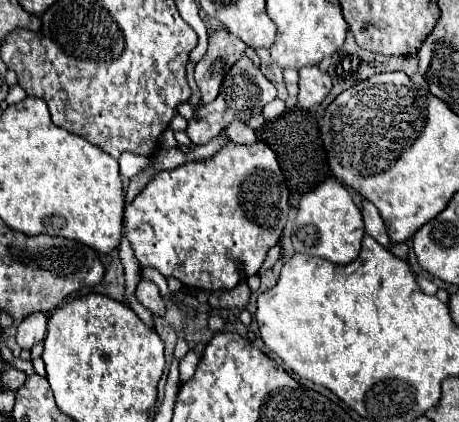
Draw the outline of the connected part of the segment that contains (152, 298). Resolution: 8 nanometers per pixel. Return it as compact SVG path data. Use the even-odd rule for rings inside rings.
M141 277L135 289L135 297L139 299L139 303L143 303L153 315L163 315L165 313L165 301L159 295L159 289L153 281Z

